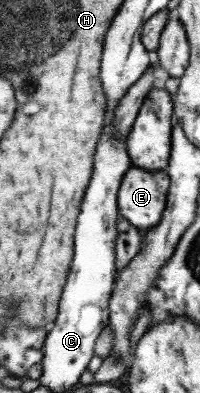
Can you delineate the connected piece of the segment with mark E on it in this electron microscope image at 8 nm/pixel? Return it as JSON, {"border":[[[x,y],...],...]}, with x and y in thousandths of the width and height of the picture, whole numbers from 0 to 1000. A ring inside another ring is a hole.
{"border":[[[665,420],[590,489],[610,550],[695,583],[735,590],[765,583],[825,539],[845,463],[825,435],[745,435]]]}

